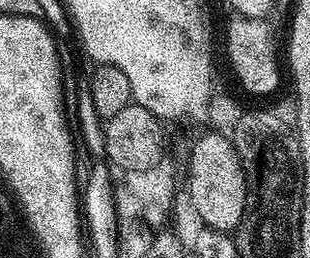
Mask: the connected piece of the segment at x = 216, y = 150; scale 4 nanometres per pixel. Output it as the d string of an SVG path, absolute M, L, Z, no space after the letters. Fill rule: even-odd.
M207 136L207 139L203 139L198 145L190 146L189 153L188 174L191 177L192 195L195 197L202 226L234 232L245 213L247 200L247 181L239 174L239 162L234 157L234 151L223 139Z

